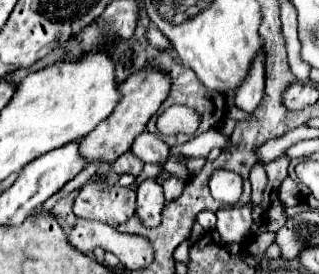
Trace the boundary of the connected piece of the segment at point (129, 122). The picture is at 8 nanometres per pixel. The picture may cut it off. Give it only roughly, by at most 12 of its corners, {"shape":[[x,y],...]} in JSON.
{"shape":[[161,68],[121,84],[117,110],[79,142],[81,156],[113,162],[171,92]]}

